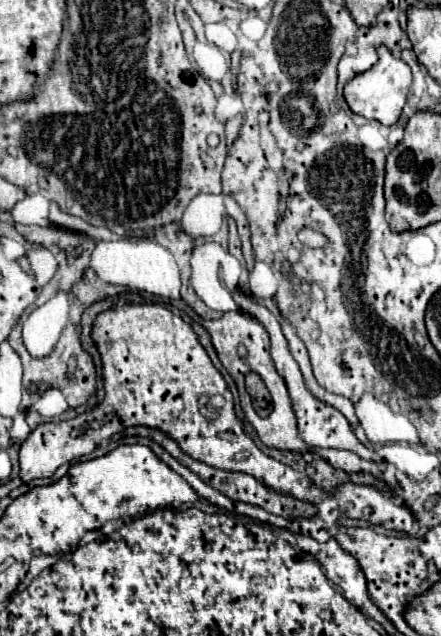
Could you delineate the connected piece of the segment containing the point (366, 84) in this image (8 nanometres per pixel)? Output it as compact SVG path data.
M386 46L378 48L378 56L380 56L378 64L374 64L368 72L358 74L354 80L350 80L344 86L344 98L354 114L360 114L368 120L378 120L380 124L392 126L398 122L402 114L402 106L406 104L406 94L412 84L412 72L410 72L410 66L394 58Z

